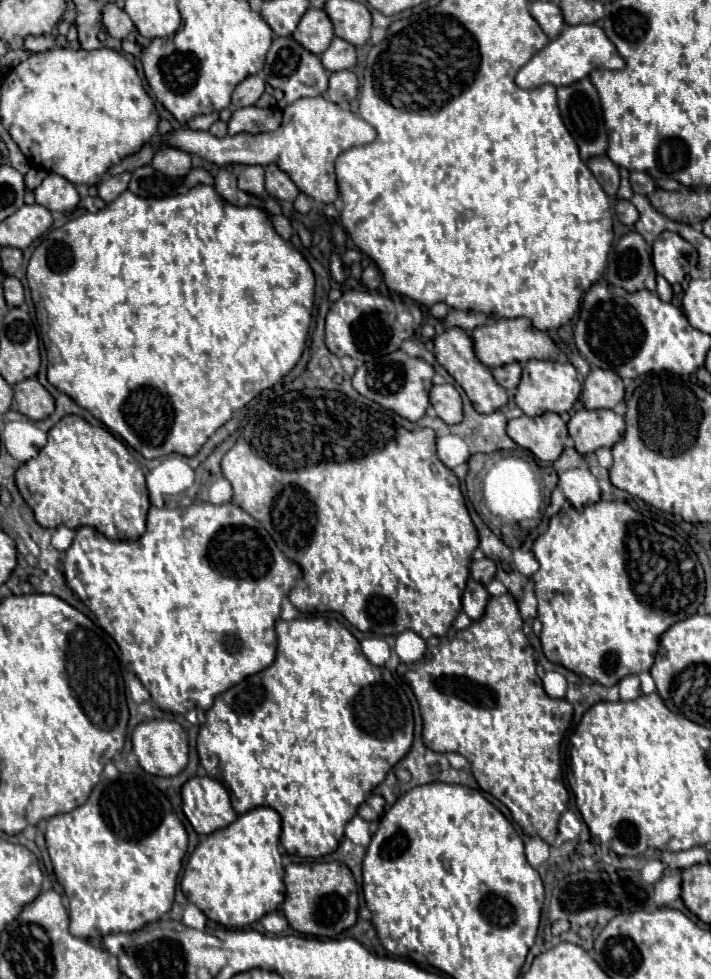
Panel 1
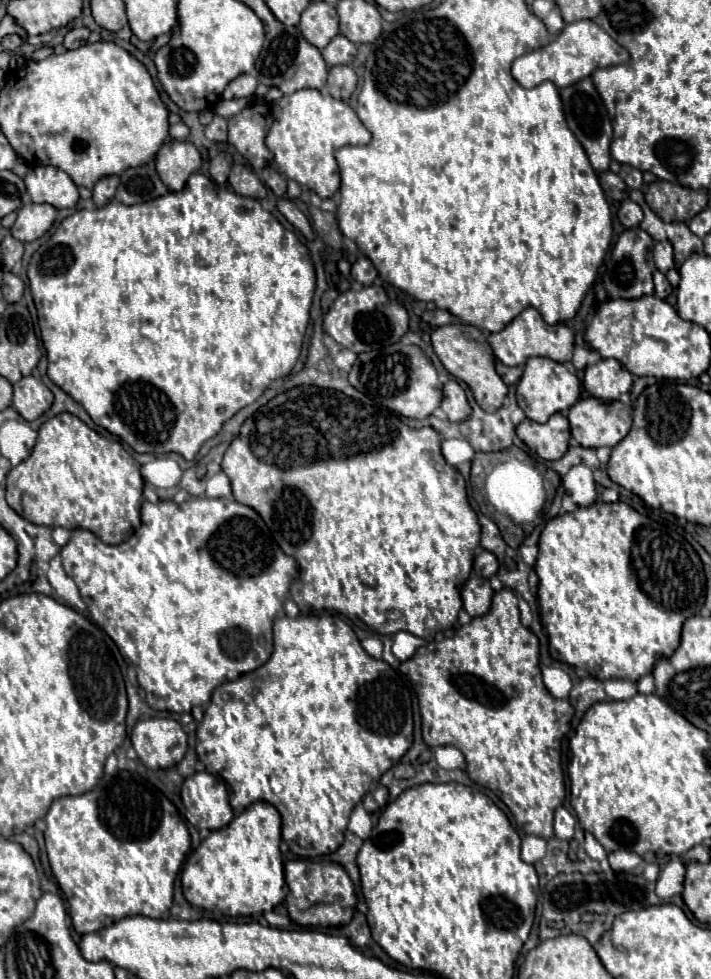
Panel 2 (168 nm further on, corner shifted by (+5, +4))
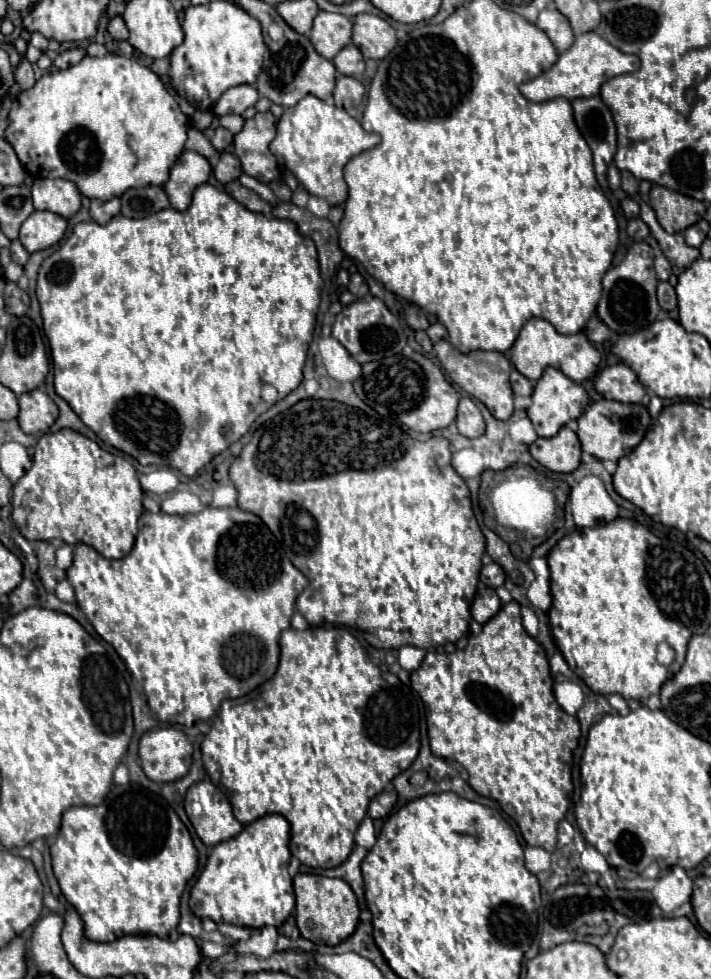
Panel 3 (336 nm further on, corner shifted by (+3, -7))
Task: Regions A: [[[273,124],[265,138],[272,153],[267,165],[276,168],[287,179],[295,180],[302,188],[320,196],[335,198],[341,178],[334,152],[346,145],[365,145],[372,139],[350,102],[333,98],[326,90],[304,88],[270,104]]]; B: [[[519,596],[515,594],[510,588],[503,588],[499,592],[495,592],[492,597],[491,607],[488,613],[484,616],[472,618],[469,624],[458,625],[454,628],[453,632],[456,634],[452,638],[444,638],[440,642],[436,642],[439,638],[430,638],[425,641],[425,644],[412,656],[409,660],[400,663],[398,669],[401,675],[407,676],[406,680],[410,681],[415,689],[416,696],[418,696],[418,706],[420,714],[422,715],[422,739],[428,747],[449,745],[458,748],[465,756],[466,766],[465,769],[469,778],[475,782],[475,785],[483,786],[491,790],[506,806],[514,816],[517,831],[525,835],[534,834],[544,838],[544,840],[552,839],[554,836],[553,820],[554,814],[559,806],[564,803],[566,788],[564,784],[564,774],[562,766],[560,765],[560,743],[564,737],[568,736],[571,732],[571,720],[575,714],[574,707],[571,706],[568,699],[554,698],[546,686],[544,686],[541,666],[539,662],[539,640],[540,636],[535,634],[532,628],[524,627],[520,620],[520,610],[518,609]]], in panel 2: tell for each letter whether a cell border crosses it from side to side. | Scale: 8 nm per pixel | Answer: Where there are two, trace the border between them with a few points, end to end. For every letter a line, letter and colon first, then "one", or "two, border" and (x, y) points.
A: one
B: one

